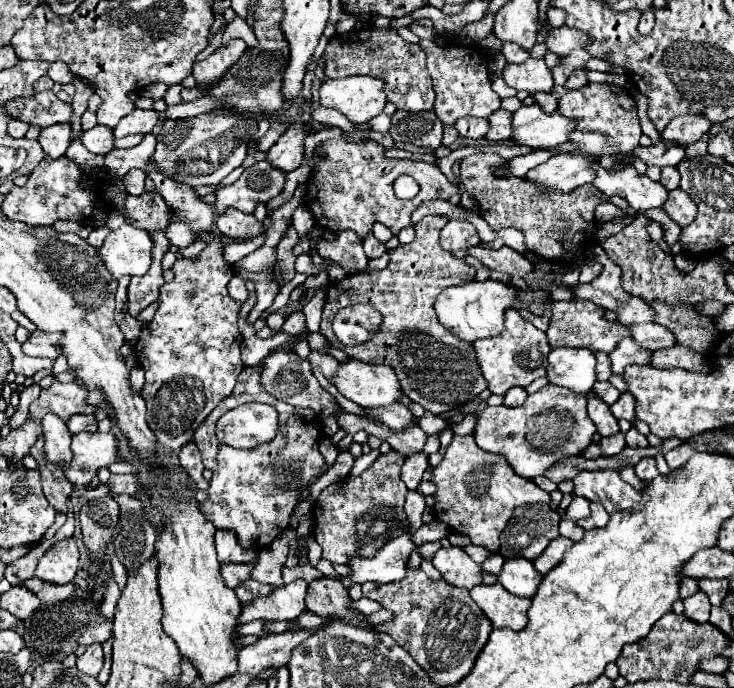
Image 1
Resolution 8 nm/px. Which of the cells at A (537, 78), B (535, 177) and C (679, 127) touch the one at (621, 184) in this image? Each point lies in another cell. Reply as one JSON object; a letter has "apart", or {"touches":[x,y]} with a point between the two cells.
{"A":"apart","B":{"touches":[592,168]},"C":"apart"}

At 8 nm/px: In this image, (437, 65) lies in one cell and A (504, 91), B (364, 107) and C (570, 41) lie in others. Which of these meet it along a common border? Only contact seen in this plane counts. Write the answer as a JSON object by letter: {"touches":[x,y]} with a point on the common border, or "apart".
{"A":{"touches":[494,91]},"B":"apart","C":"apart"}

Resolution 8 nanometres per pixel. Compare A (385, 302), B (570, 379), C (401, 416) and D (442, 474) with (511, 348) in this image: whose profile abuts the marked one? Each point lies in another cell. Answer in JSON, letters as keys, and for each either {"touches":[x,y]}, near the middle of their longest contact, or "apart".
{"A":{"touches":[480,365]},"B":{"touches":[545,367]},"C":"apart","D":"apart"}

